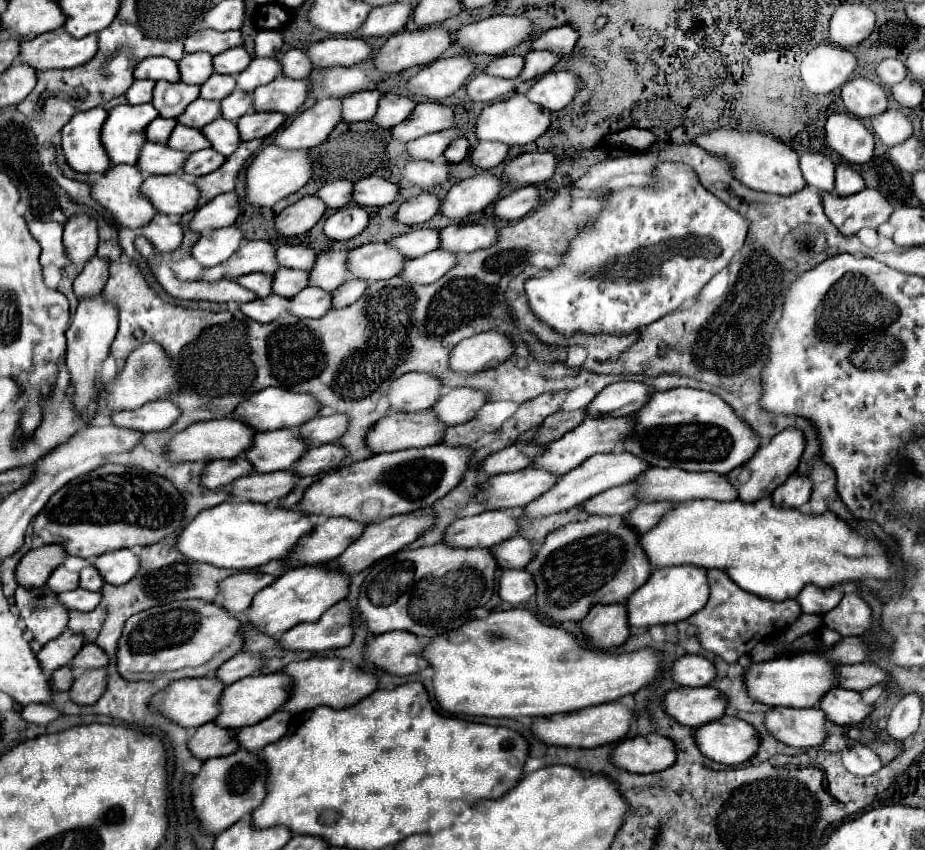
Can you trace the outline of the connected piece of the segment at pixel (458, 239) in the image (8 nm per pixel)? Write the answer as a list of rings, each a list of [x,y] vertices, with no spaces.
[[[481,218],[471,224],[453,224],[439,232],[439,248],[455,254],[487,248],[497,240],[497,224],[493,218]]]

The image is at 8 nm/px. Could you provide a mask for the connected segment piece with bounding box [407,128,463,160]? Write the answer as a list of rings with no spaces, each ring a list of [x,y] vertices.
[[[457,128],[427,134],[423,138],[407,142],[407,154],[409,154],[409,158],[415,158],[415,160],[435,160],[459,136],[463,136],[463,134]]]

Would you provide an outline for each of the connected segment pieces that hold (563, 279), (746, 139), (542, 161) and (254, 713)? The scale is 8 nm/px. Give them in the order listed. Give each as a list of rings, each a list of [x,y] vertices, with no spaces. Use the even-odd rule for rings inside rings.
[[[657,162],[653,174],[657,176],[657,180],[655,180],[653,186],[643,186],[643,188],[629,186],[629,188],[613,190],[609,196],[605,196],[605,204],[603,204],[597,220],[587,226],[587,232],[585,230],[577,232],[571,238],[567,252],[561,256],[561,262],[555,268],[547,270],[547,274],[537,276],[537,278],[529,278],[525,282],[525,294],[527,294],[527,300],[529,300],[529,310],[533,312],[533,316],[539,322],[547,324],[551,330],[555,330],[561,336],[573,336],[573,334],[615,334],[615,336],[633,334],[633,332],[639,332],[639,328],[643,328],[643,326],[651,324],[651,322],[663,318],[665,314],[671,314],[677,308],[681,308],[687,300],[695,298],[701,292],[701,288],[717,272],[721,272],[723,268],[729,266],[731,258],[735,256],[735,252],[745,242],[745,236],[747,236],[747,230],[749,230],[747,218],[743,218],[739,212],[731,210],[715,194],[711,194],[707,188],[703,188],[701,182],[699,182],[699,178],[697,178],[697,174],[691,170],[691,166],[683,166],[681,162]]]
[[[721,128],[721,130],[701,134],[693,142],[695,144],[699,142],[699,146],[711,154],[721,154],[723,158],[729,158],[729,162],[733,164],[733,172],[735,172],[733,176],[753,190],[785,196],[785,194],[793,194],[805,186],[805,180],[799,170],[799,156],[791,148],[787,148],[783,142],[775,140],[769,134],[737,132],[737,130]]]
[[[525,152],[513,160],[505,160],[503,176],[509,184],[515,186],[531,186],[545,182],[555,172],[555,156],[551,152]]]
[[[283,672],[249,676],[249,678],[243,678],[239,682],[235,682],[235,684],[229,684],[221,692],[219,714],[217,714],[217,718],[213,722],[219,722],[219,726],[229,726],[233,730],[257,724],[257,722],[265,720],[271,712],[277,712],[287,702],[289,684],[291,682],[287,682],[287,676]]]

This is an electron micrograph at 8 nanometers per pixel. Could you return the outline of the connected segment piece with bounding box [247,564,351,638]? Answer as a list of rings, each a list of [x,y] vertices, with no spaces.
[[[323,564],[319,566],[301,566],[291,568],[283,576],[279,576],[271,586],[267,586],[263,592],[259,592],[253,598],[249,614],[251,626],[255,626],[259,632],[275,638],[287,632],[289,628],[301,624],[301,622],[315,622],[321,618],[321,614],[343,600],[347,596],[351,578],[343,576],[343,572],[337,570],[325,570]]]

